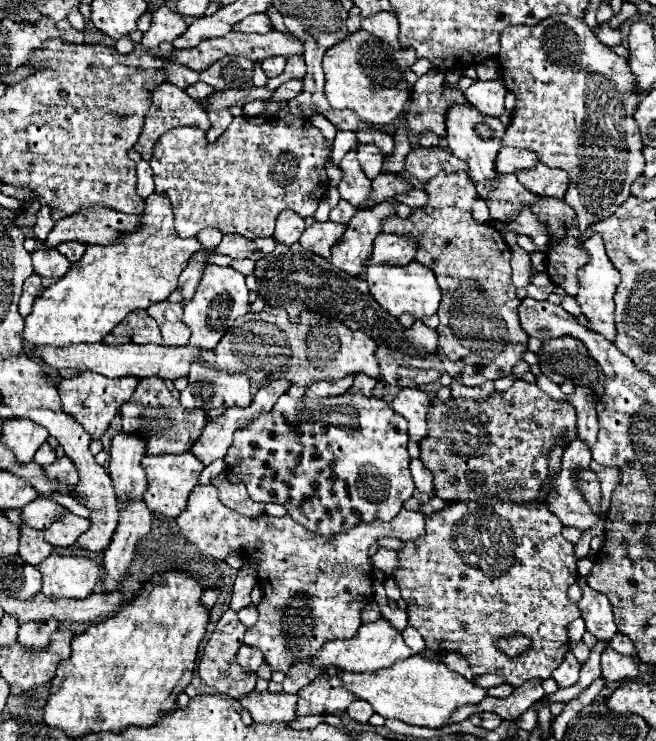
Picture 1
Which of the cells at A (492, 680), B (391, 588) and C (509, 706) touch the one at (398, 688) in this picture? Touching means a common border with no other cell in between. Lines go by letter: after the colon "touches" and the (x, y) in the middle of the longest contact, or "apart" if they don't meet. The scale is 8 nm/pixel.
A: touches (479, 686)
B: apart
C: touches (467, 706)

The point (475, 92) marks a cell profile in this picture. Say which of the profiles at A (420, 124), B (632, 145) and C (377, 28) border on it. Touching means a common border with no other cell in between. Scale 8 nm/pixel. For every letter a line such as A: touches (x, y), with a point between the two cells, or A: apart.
A: touches (466, 98)
B: touches (504, 84)
C: apart

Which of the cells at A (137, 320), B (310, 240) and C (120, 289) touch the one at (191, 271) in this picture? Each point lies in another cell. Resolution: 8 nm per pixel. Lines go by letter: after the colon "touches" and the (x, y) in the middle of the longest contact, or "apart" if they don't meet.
A: apart
B: apart
C: touches (185, 266)

